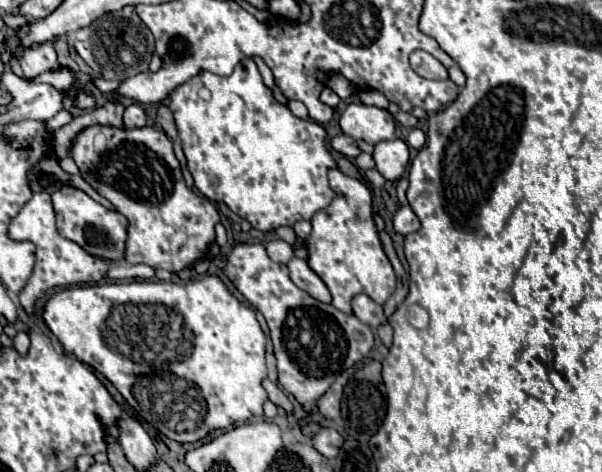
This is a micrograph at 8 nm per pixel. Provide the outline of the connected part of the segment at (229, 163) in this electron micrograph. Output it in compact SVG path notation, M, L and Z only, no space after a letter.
M242 59L230 77L202 71L178 85L170 93L170 111L176 119L186 167L198 191L210 201L224 201L236 215L246 217L254 229L274 231L284 225L292 227L296 221L312 219L336 197L328 183L328 171L336 167L336 159L328 149L326 129L312 119L298 119L286 105L278 103L252 59Z

